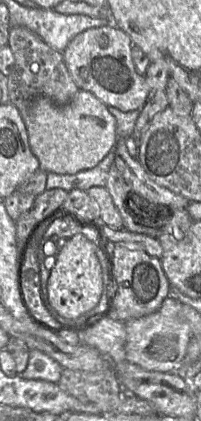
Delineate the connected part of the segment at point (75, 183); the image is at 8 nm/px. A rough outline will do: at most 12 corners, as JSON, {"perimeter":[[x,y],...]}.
{"perimeter":[[115,147],[94,168],[47,173],[46,189],[87,191],[105,187]]}

